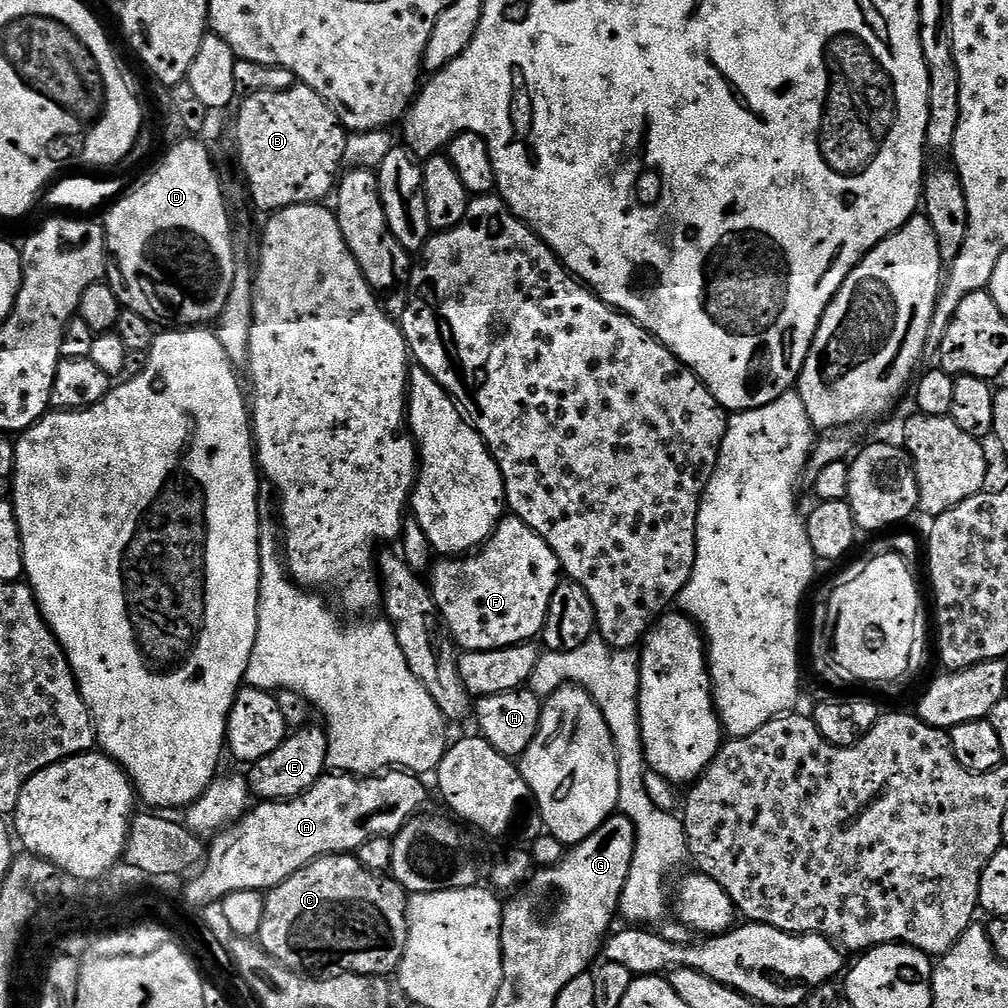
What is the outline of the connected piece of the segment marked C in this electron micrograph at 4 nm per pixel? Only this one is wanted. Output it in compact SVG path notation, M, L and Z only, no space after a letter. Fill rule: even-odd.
M355 855L323 856L290 874L286 882L265 895L258 943L279 964L313 978L347 972L388 978L402 962L408 937L408 898L409 893L391 875L366 870Z

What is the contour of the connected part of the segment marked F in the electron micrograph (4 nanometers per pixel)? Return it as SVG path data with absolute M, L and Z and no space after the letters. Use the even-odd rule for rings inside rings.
M508 514L492 531L491 538L475 552L463 558L437 559L430 569L431 576L432 597L457 649L481 652L527 644L543 633L546 614L550 610L550 598L554 598L554 590L561 582L562 569L554 550L550 550L547 542L534 534L534 530L526 526L526 522Z

